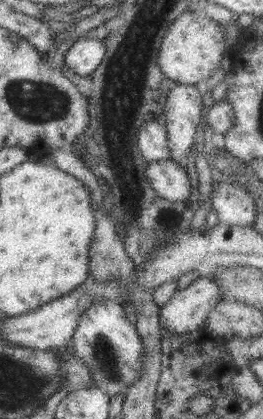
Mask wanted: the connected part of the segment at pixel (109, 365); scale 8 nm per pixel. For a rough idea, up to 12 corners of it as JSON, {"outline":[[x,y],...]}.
{"outline":[[96,298],[73,333],[94,385],[124,397],[145,345],[116,300]]}

